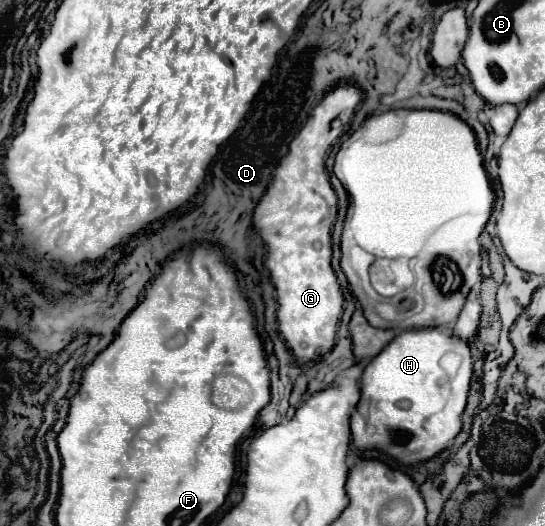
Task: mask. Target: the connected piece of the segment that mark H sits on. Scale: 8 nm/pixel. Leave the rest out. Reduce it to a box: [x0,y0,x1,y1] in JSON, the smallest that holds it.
[352,327,472,465]

